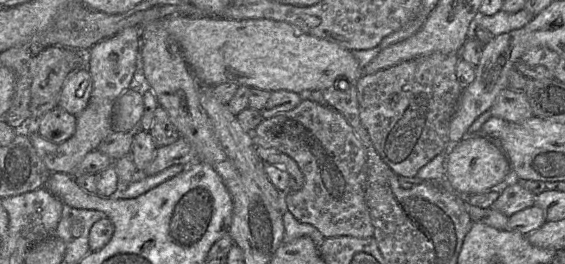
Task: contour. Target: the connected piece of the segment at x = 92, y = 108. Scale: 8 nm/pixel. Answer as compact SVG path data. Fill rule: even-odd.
M111 100L89 101L82 112L76 115L75 132L62 143L52 143L40 136L35 130L29 134L32 146L50 173L62 172L74 174L85 155L97 149L100 142L113 131L112 115L114 102Z

